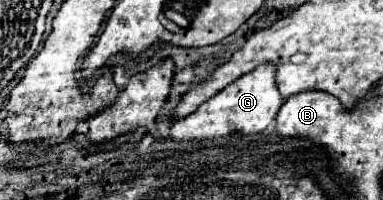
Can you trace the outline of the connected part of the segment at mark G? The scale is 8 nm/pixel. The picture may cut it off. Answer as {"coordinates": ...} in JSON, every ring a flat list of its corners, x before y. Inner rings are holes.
{"coordinates":[[270,64,256,66,256,70,240,76,236,82,228,84,222,92,218,92,214,98,206,100,196,112,188,114,186,118,174,120,170,128,170,136,174,140,204,140,204,138,216,138,226,136,230,132,244,132,244,134,256,134,266,130,266,126,276,118,278,110,282,106,280,92,276,90,276,68]]}

